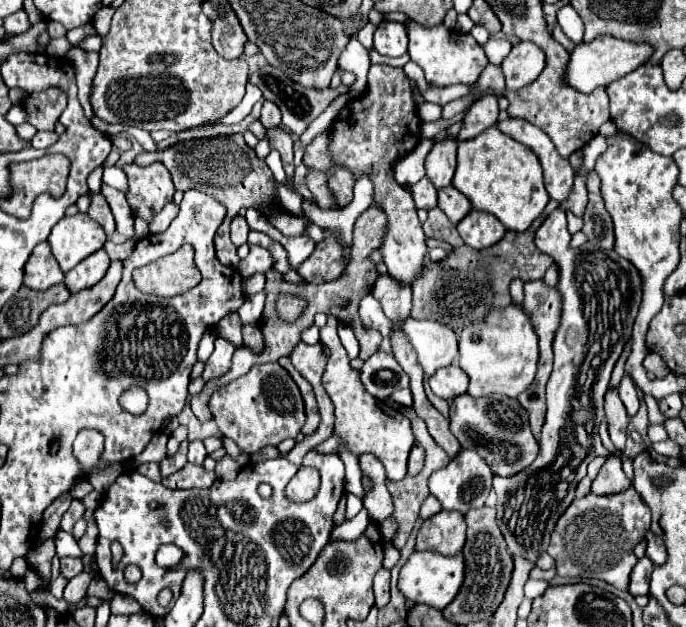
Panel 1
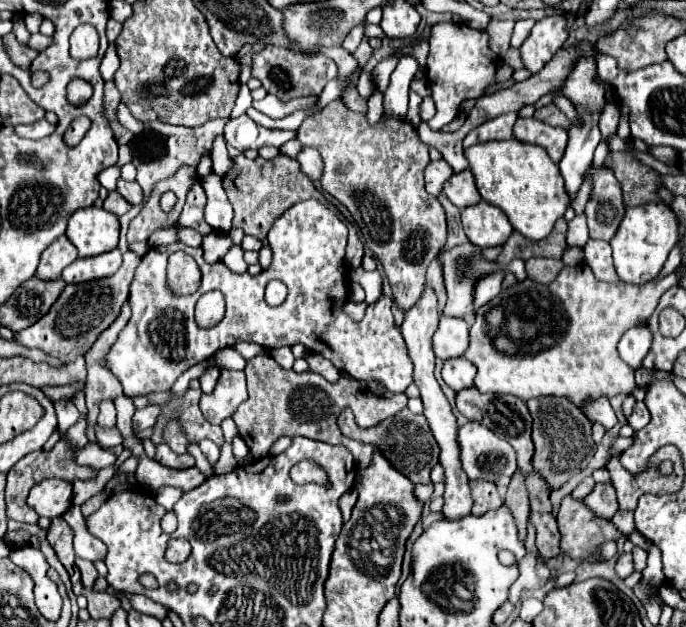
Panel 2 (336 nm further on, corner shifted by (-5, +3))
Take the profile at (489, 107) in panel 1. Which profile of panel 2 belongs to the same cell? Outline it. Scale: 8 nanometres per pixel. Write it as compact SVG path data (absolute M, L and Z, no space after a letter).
M509 112L509 114L501 114L493 120L483 122L479 128L471 130L465 140L463 146L473 146L477 142L489 142L489 140L509 140L513 138L513 124L517 120L517 114Z

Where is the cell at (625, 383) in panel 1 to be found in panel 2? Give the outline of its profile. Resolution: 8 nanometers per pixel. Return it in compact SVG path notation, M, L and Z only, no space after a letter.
M647 326L643 328L629 328L619 340L619 356L631 368L641 368L641 362L651 346L651 332Z

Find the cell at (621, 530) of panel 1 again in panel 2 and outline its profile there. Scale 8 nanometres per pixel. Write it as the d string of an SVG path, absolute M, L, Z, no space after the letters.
M573 496L563 498L557 514L557 524L561 532L561 552L571 556L573 560L585 560L589 564L605 562L605 558L599 554L599 548L605 542L617 542L623 536L623 532L619 532L619 528L611 520L597 516L583 504L583 500L575 500Z

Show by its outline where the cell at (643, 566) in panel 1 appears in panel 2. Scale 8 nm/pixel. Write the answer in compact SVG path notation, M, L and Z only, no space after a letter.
M623 552L617 560L617 566L615 566L615 572L621 576L621 578L627 578L633 574L633 556Z

